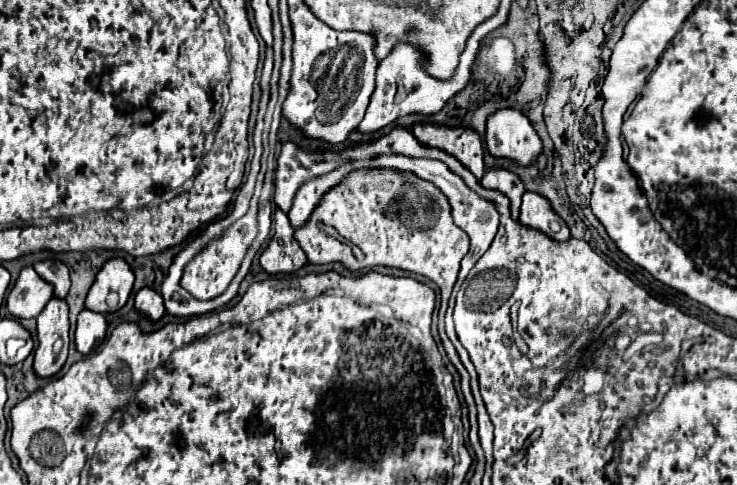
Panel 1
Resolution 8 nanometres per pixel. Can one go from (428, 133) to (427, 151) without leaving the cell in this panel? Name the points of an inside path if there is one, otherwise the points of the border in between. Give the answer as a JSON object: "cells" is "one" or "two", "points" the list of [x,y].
{"cells":"two","points":[[412,130],[413,134],[423,144],[442,148],[445,152],[458,158],[468,169]]}

